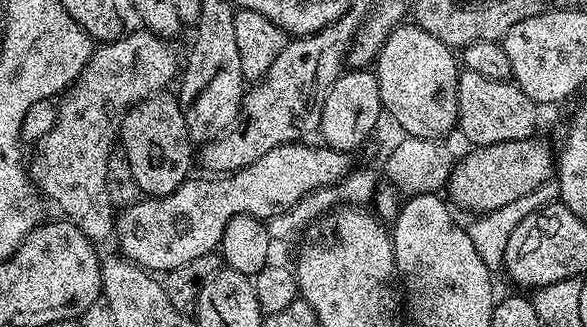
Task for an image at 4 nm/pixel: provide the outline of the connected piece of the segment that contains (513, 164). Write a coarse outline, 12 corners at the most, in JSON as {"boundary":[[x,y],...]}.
{"boundary":[[537,138],[474,147],[453,165],[448,199],[494,212],[555,176]]}

